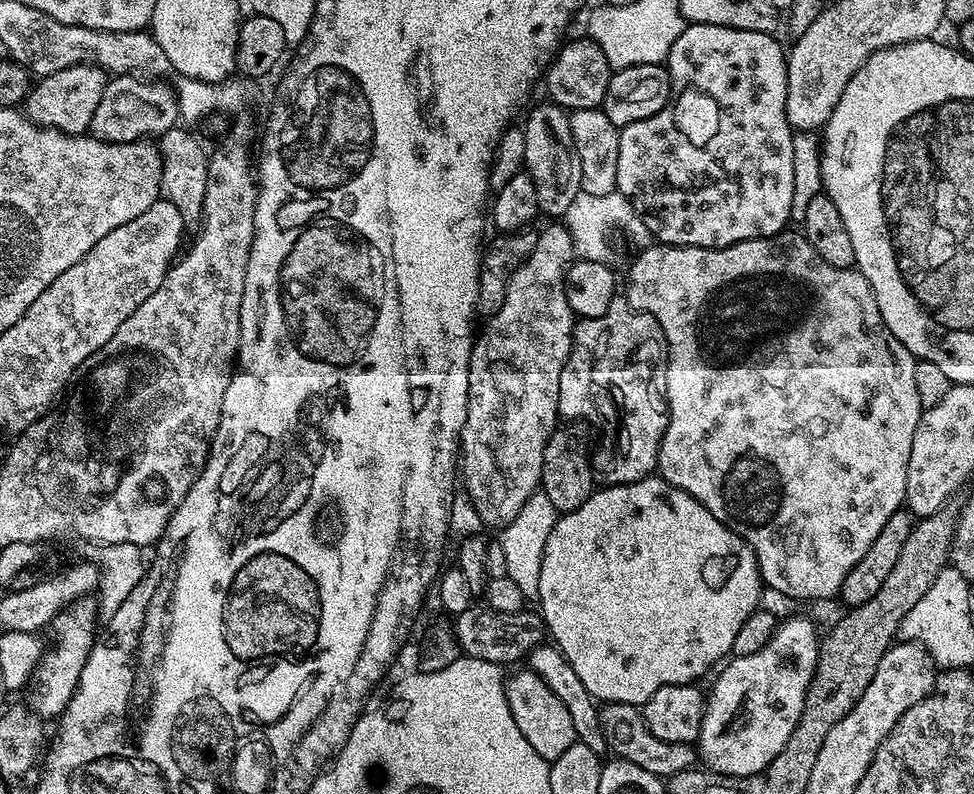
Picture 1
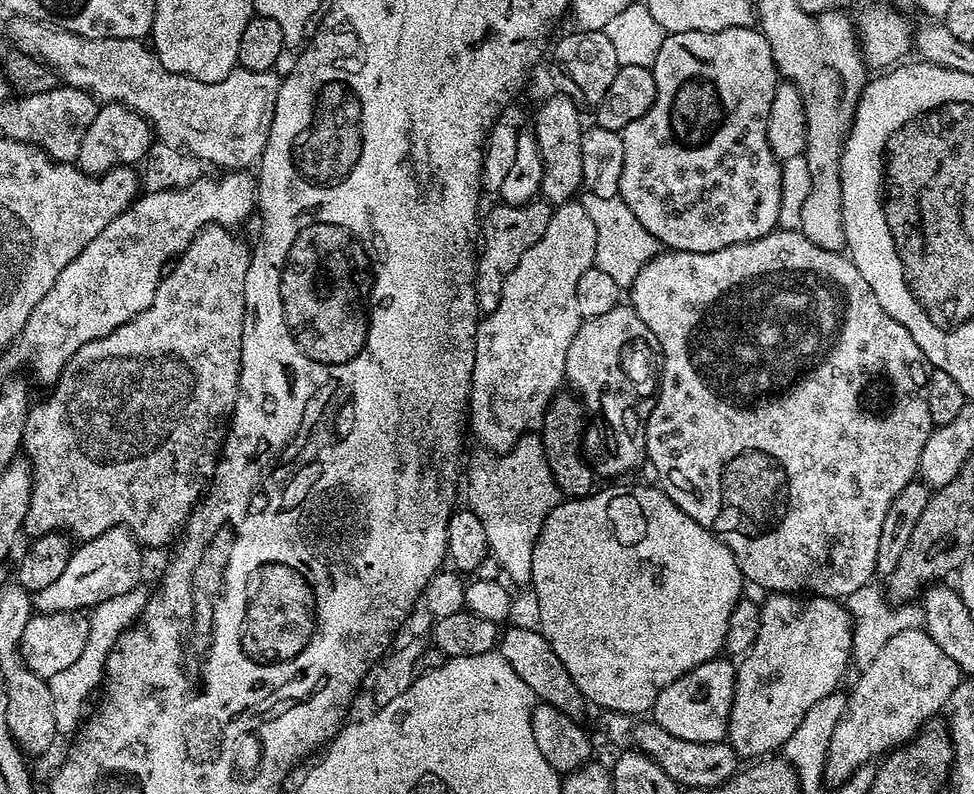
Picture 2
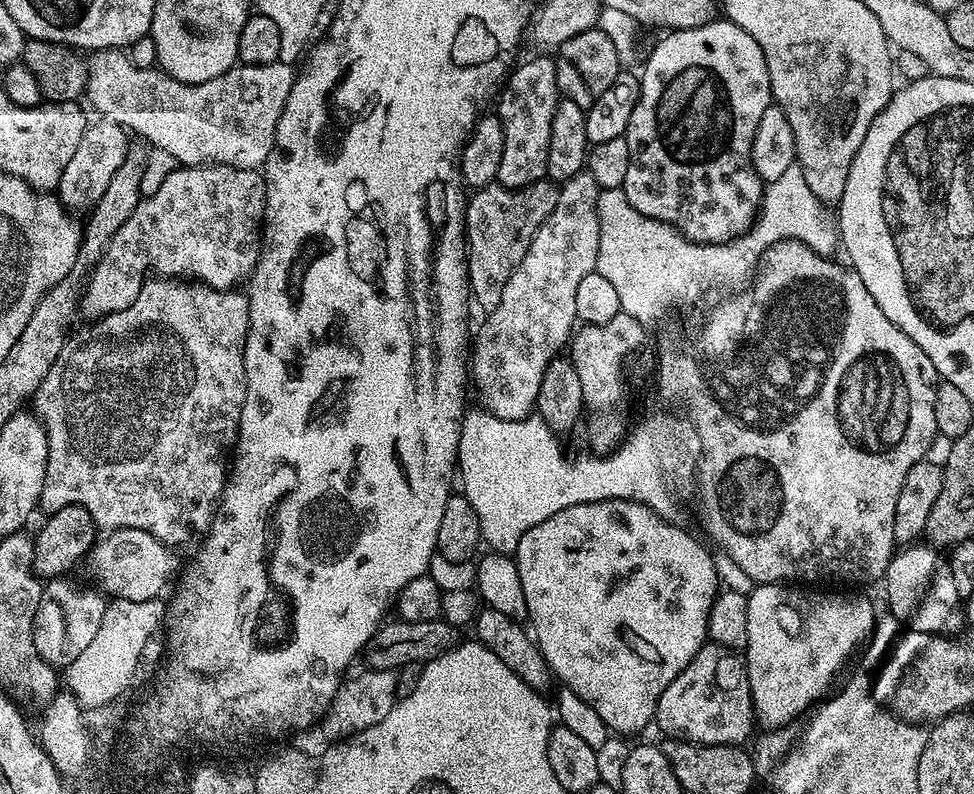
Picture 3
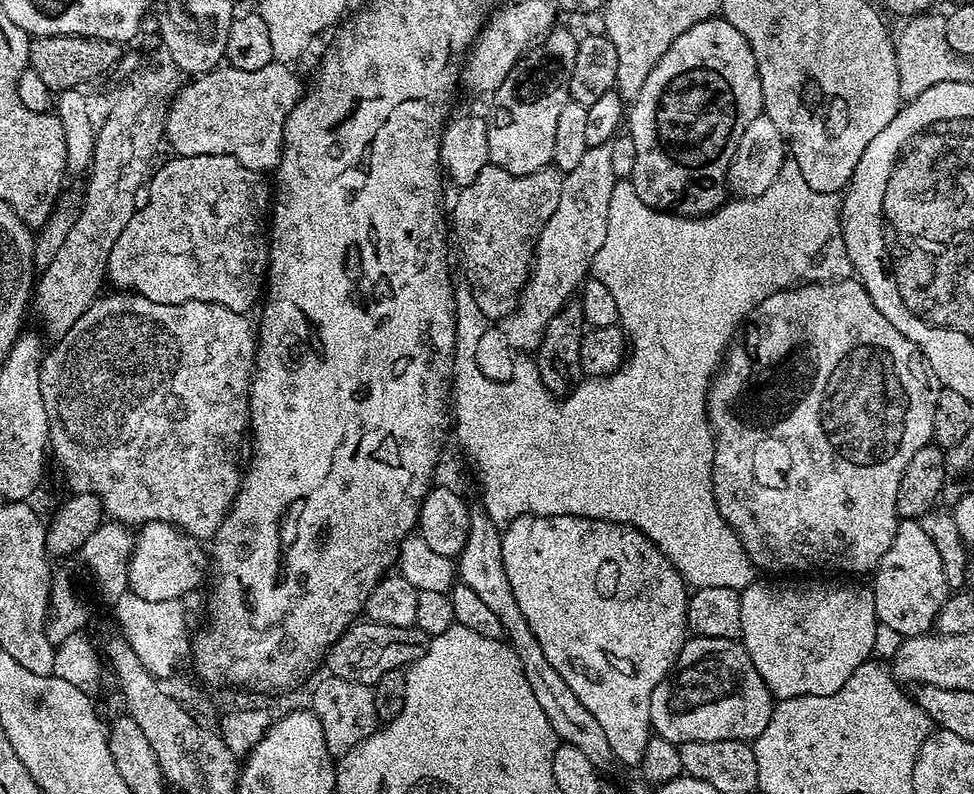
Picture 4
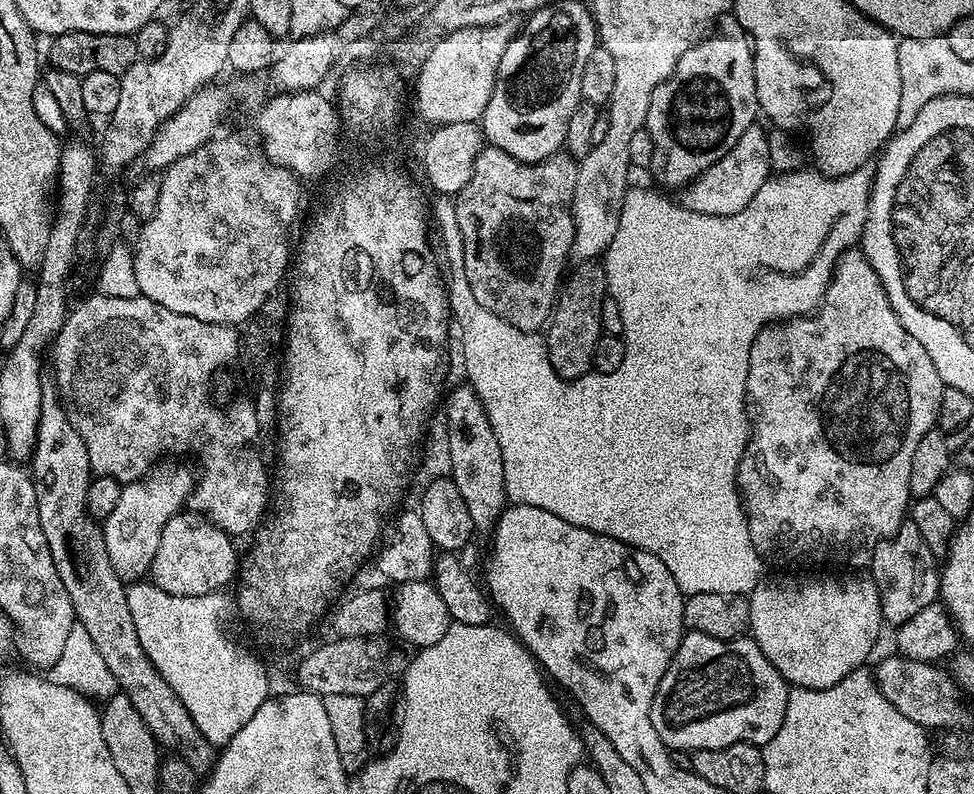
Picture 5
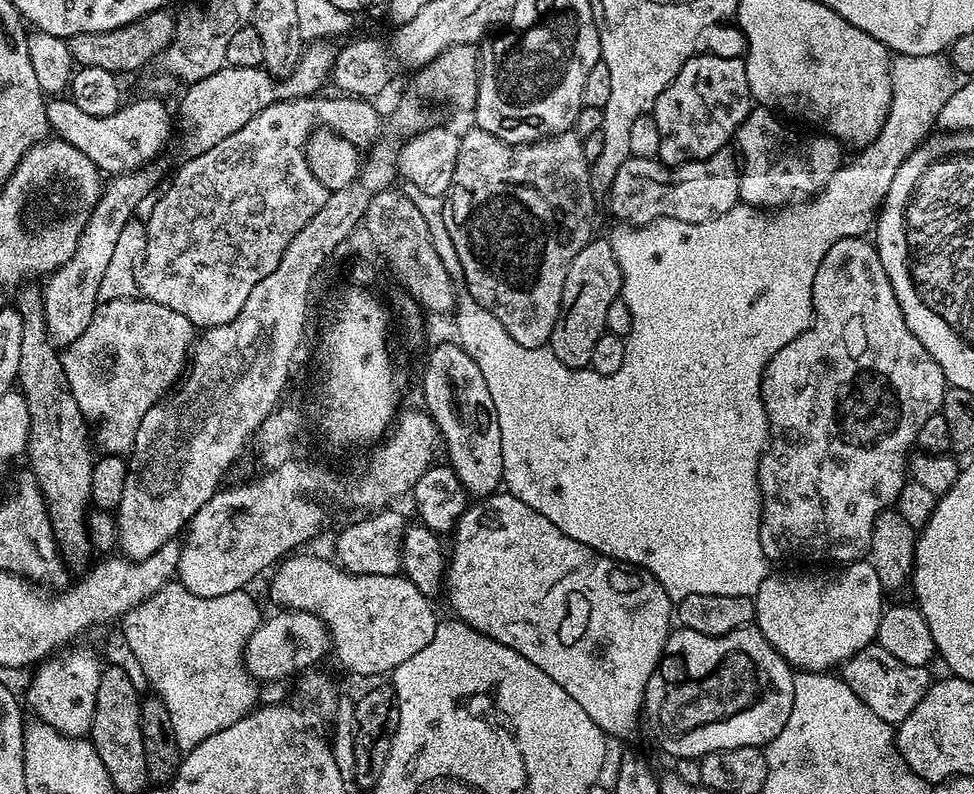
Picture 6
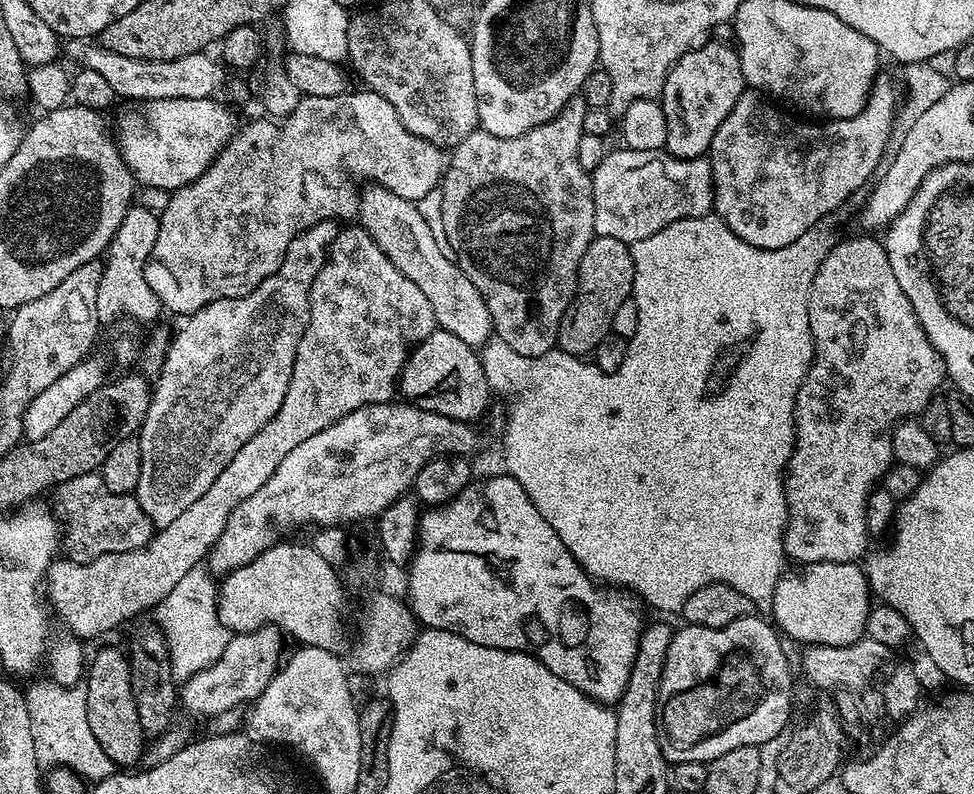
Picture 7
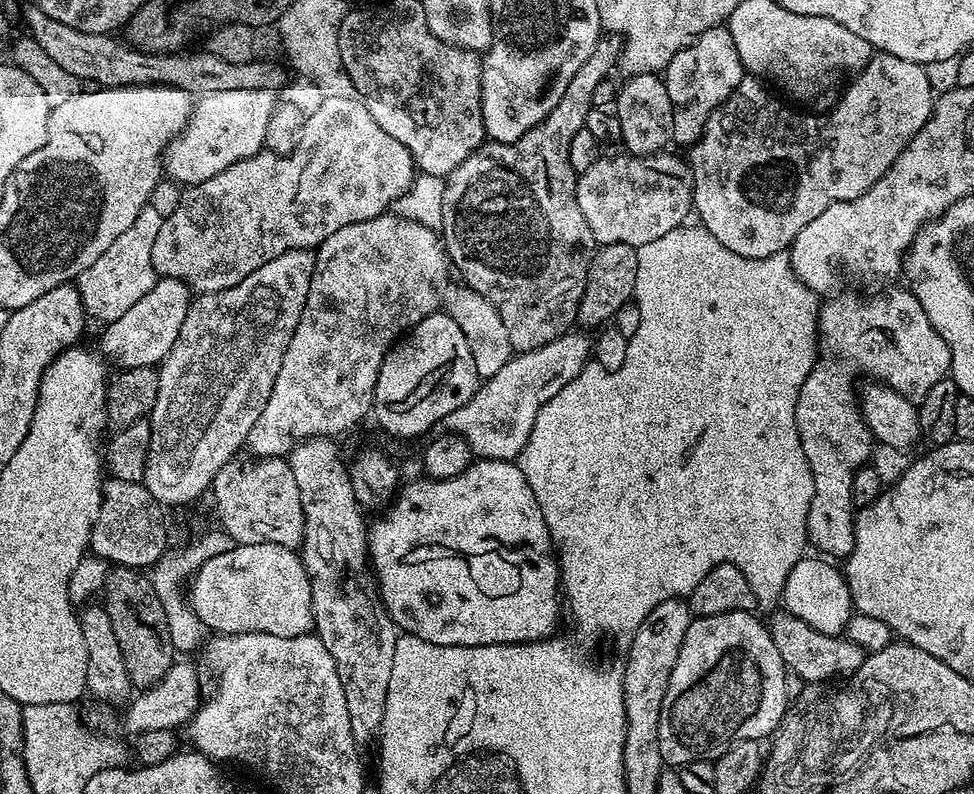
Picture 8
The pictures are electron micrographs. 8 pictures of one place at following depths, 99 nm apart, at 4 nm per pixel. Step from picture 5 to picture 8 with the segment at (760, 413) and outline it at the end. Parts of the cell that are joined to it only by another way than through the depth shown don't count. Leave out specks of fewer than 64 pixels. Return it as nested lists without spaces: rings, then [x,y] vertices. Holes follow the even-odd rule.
[[[892,288],[889,292],[878,293],[877,296],[855,296],[852,292],[846,293],[845,296],[836,294],[825,299],[828,301],[824,305],[821,303],[818,308],[820,353],[816,365],[810,370],[798,394],[796,425],[802,450],[806,454],[806,462],[810,462],[812,476],[816,479],[816,493],[810,502],[806,518],[808,543],[813,549],[817,548],[817,553],[828,558],[846,558],[854,550],[856,521],[852,503],[852,483],[857,470],[871,461],[874,447],[872,431],[868,429],[864,416],[860,413],[856,375],[865,372],[868,378],[885,384],[898,394],[919,398],[928,393],[930,386],[945,379],[952,367],[950,346],[944,341],[942,334],[938,334],[938,330],[930,326],[930,318],[926,318],[926,312],[922,310],[918,298],[913,296],[911,291],[901,288]]]

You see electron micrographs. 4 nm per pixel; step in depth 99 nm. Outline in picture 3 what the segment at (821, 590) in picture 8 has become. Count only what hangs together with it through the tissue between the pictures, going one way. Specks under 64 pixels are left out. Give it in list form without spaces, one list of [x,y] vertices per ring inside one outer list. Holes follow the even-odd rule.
[[[787,583],[756,584],[753,589],[747,593],[748,645],[742,655],[748,665],[756,724],[771,730],[803,717],[833,691],[832,683],[844,663],[871,634],[876,612],[866,597],[847,596],[844,590],[816,592],[820,590],[805,590]]]

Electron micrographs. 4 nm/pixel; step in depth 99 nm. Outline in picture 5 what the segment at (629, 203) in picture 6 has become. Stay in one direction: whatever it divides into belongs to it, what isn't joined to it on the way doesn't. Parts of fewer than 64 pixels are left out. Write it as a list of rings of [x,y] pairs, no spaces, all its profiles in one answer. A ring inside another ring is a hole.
[[[759,123],[751,124],[725,156],[718,158],[714,166],[710,166],[702,175],[684,185],[679,193],[681,196],[678,197],[681,207],[694,210],[698,214],[729,216],[738,214],[738,210],[746,210],[746,206],[750,206],[750,198],[754,198],[754,194],[762,190],[773,169],[768,135],[765,129],[762,130],[760,127]]]

